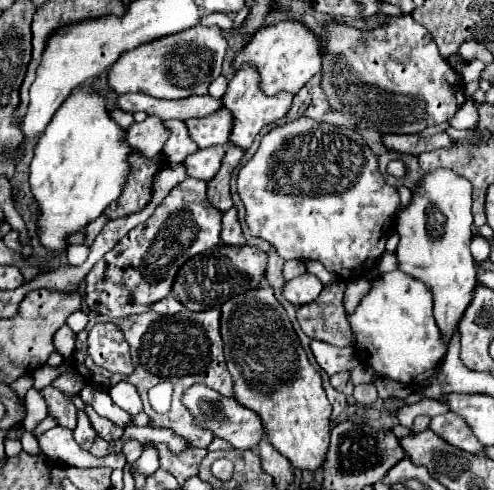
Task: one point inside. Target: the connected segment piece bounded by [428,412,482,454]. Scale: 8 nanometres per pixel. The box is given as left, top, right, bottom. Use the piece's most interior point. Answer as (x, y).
(448, 426)

